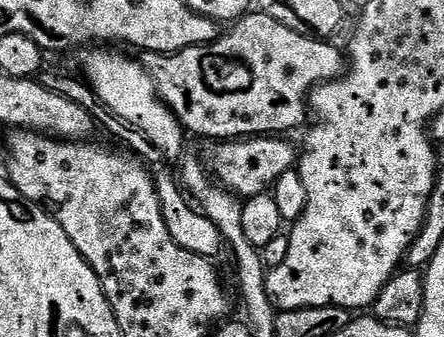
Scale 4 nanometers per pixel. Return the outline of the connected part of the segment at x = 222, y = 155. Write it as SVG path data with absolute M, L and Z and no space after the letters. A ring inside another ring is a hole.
M277 135L243 138L233 142L222 142L217 145L214 157L208 163L213 179L227 192L239 198L265 196L278 183L281 176L291 171L296 164L296 148L289 144L289 139Z

